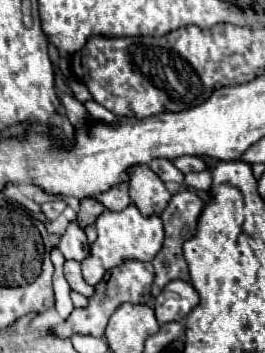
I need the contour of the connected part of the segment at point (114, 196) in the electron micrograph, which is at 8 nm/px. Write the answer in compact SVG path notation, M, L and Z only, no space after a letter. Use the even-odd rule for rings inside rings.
M122 182L120 186L114 186L112 190L106 190L104 194L98 194L96 200L102 202L108 210L114 210L114 212L120 212L120 210L124 210L126 206L132 204L132 198L128 194L128 184L126 182Z

